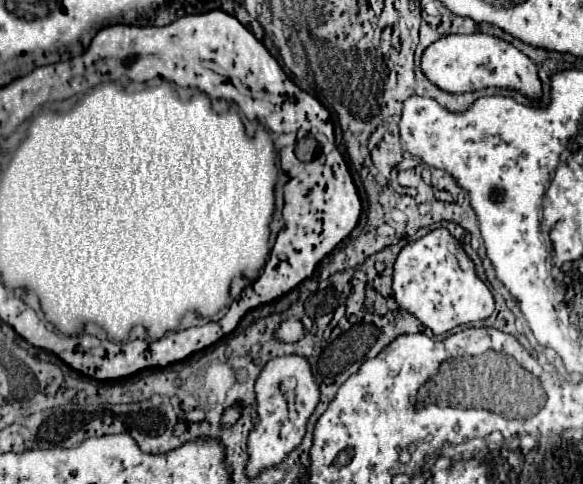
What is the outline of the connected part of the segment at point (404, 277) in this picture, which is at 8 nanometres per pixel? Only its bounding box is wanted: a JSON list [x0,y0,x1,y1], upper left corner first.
[393,228,495,334]

